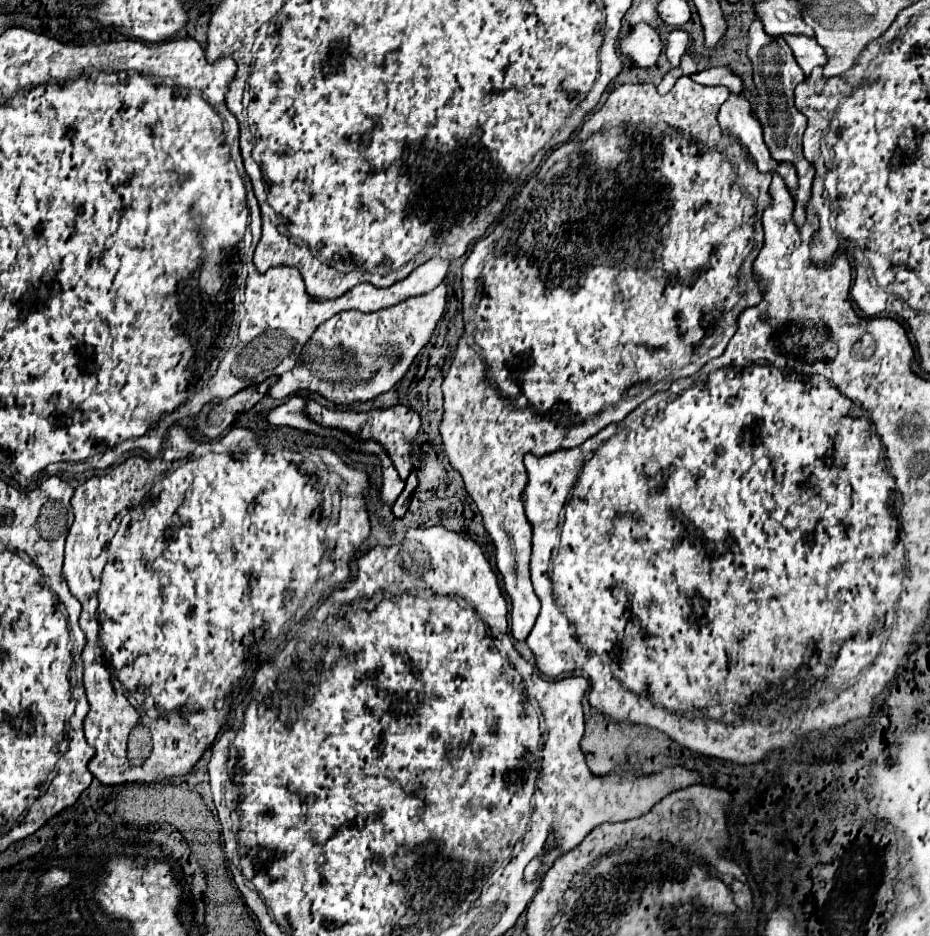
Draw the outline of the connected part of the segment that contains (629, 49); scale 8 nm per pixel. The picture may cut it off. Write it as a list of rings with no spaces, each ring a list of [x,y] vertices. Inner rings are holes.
[[[638,24],[626,38],[620,40],[622,54],[630,56],[636,66],[650,68],[658,62],[658,56],[664,50],[664,44],[658,32],[648,24]]]

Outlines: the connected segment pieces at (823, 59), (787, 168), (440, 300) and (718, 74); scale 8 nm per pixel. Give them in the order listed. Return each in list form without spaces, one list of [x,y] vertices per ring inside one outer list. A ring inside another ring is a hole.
[[[784,36],[784,38],[788,42],[788,46],[792,48],[796,62],[800,64],[800,68],[806,76],[810,76],[810,72],[816,66],[824,66],[828,62],[824,48],[814,38],[808,38],[808,36]]]
[[[730,94],[730,98],[722,104],[720,112],[718,112],[718,122],[720,122],[720,128],[724,134],[728,136],[734,136],[740,140],[740,144],[748,150],[750,158],[754,160],[756,168],[760,172],[774,172],[778,174],[784,182],[786,182],[786,188],[790,192],[794,192],[798,188],[798,176],[796,176],[796,168],[790,164],[790,162],[776,162],[772,156],[770,156],[770,150],[764,142],[764,132],[762,132],[762,126],[758,122],[758,118],[754,116],[754,110],[752,110],[752,104],[750,100],[744,96],[744,94]]]
[[[440,284],[428,294],[412,296],[392,308],[372,314],[362,314],[360,310],[340,312],[316,328],[310,342],[304,346],[300,362],[290,372],[282,374],[268,394],[284,400],[298,390],[310,390],[336,404],[376,398],[390,390],[406,374],[416,354],[430,340],[444,306],[446,284]],[[334,374],[346,374],[346,378],[334,380]]]
[[[706,68],[690,78],[704,86],[726,86],[730,92],[742,92],[742,80],[730,68]]]

